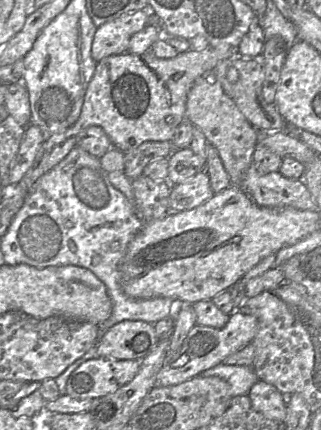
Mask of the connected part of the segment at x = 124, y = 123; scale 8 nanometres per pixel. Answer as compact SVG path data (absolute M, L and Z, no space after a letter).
M210 47L196 51L189 49L170 59L150 54L123 53L103 58L88 85L81 114L73 126L45 140L33 166L16 187L31 191L35 182L58 165L78 144L81 134L90 126L100 126L113 147L128 152L146 141L172 141L178 125L186 119L186 101L189 90L200 76L212 72L221 60L237 55L236 48Z

